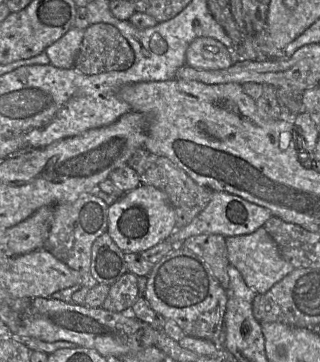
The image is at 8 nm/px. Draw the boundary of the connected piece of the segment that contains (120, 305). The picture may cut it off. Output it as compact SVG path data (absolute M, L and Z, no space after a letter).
M127 272L110 286L102 307L112 312L130 312L139 296L138 277Z

